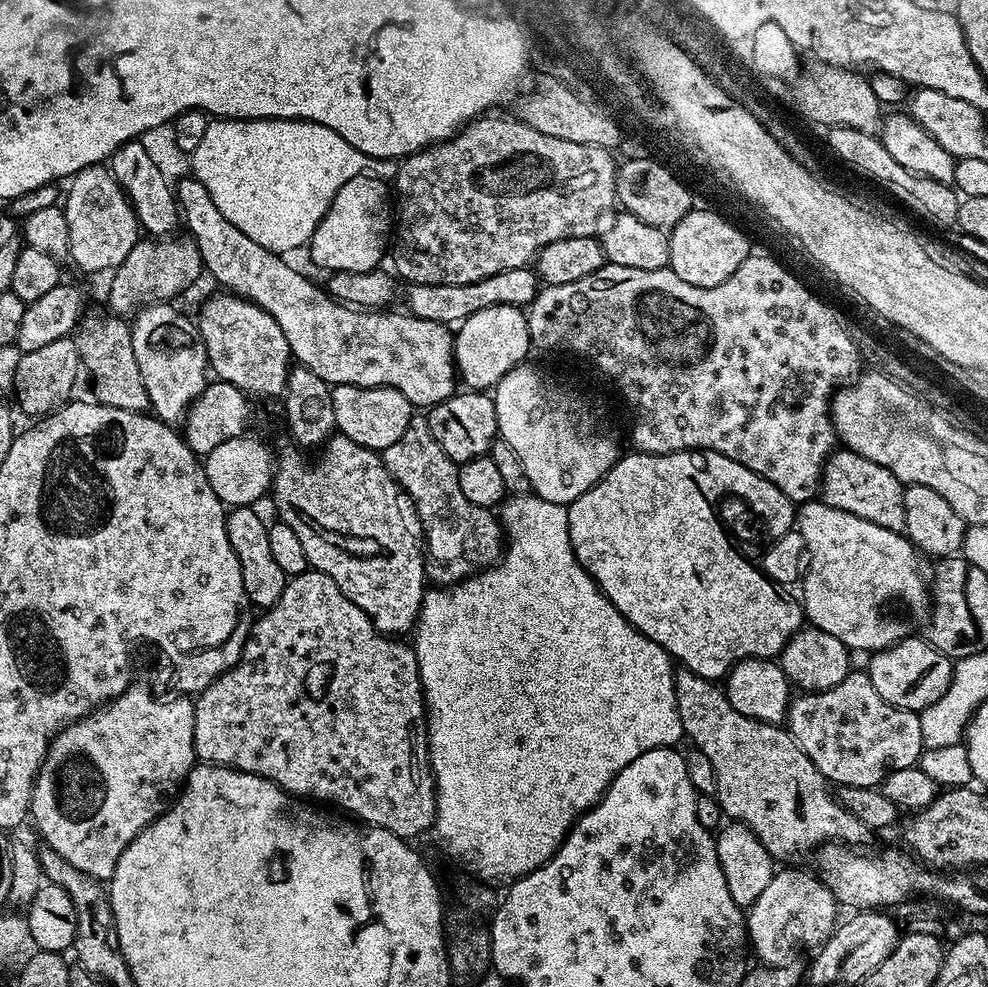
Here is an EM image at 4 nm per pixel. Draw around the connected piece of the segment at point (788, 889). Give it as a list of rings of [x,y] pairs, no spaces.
[[[784,866],[782,870],[777,869],[770,880],[765,890],[762,890],[758,899],[754,902],[749,909],[747,909],[745,917],[745,928],[748,931],[749,945],[754,948],[754,952],[759,960],[765,967],[769,968],[781,968],[782,966],[788,966],[795,963],[796,956],[790,953],[790,950],[786,944],[786,932],[789,930],[792,922],[796,924],[796,928],[800,934],[801,940],[811,950],[819,949],[825,944],[831,937],[833,931],[838,925],[838,911],[840,911],[840,905],[837,903],[833,894],[829,888],[822,883],[819,877],[806,870],[800,868],[788,868],[792,866]]]

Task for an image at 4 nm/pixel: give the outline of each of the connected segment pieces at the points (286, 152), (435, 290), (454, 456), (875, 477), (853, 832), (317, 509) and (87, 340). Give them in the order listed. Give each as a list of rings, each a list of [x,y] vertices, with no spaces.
[[[209,119],[206,134],[198,141],[198,150],[190,154],[191,175],[214,198],[214,206],[246,238],[254,238],[258,246],[277,254],[289,254],[295,248],[303,249],[311,241],[318,222],[330,210],[334,194],[355,176],[374,176],[377,178],[395,177],[398,167],[395,159],[381,160],[368,156],[365,152],[354,150],[346,138],[334,134],[321,124],[309,120],[225,120]]]
[[[531,267],[527,268],[515,268],[514,270],[502,270],[502,274],[494,274],[490,278],[482,278],[478,282],[470,282],[466,286],[430,286],[429,284],[408,284],[406,290],[408,293],[403,293],[402,300],[405,300],[408,305],[406,305],[407,311],[411,315],[422,318],[423,320],[429,320],[430,322],[438,322],[439,324],[447,324],[449,326],[459,325],[460,321],[470,318],[470,314],[478,314],[478,310],[486,310],[486,306],[514,306],[515,308],[524,308],[525,306],[531,304],[532,299],[536,297],[538,291],[538,277]]]
[[[484,390],[457,391],[427,409],[426,419],[430,434],[434,434],[438,446],[442,446],[442,450],[446,450],[446,454],[458,466],[470,462],[470,458],[489,455],[493,442],[498,438],[496,402]]]
[[[833,451],[824,464],[822,477],[822,499],[824,503],[838,510],[846,510],[866,522],[886,526],[886,530],[903,533],[906,526],[906,506],[904,505],[905,485],[900,483],[890,470],[862,458],[857,452]]]
[[[681,667],[675,673],[674,694],[678,702],[678,714],[684,727],[684,736],[692,739],[695,751],[706,754],[710,758],[710,766],[714,766],[716,779],[716,801],[720,803],[721,813],[729,821],[745,824],[752,833],[766,846],[766,850],[777,861],[788,862],[791,856],[800,856],[803,852],[811,853],[821,844],[839,842],[849,846],[864,846],[874,836],[873,829],[867,828],[850,810],[840,805],[834,795],[829,781],[825,780],[810,762],[810,758],[798,746],[798,742],[788,733],[787,727],[778,724],[767,724],[754,718],[746,718],[746,714],[738,714],[734,706],[730,706],[723,687],[719,683],[702,678],[688,668]]]
[[[333,434],[319,449],[320,457],[313,464],[307,464],[303,455],[299,447],[288,446],[275,461],[270,499],[276,503],[279,523],[290,526],[290,530],[298,534],[309,565],[334,578],[338,590],[363,610],[380,632],[393,638],[403,637],[403,632],[411,633],[420,619],[426,591],[426,556],[421,541],[418,536],[416,541],[404,517],[404,512],[413,511],[412,500],[388,473],[377,449],[358,446],[358,442],[350,442],[350,438]]]
[[[88,314],[81,319],[78,328],[80,363],[86,376],[92,379],[91,399],[118,410],[147,413],[150,405],[146,386],[142,386],[142,374],[138,374],[138,361],[134,359],[134,342],[129,321],[111,314]]]

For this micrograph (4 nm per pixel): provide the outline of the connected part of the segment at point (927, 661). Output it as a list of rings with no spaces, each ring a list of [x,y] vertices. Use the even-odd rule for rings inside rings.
[[[916,639],[899,640],[881,652],[871,653],[867,657],[866,671],[870,682],[874,682],[874,690],[878,690],[878,694],[882,694],[890,706],[919,714],[926,706],[934,706],[934,702],[946,694],[954,661],[943,656],[927,639]]]

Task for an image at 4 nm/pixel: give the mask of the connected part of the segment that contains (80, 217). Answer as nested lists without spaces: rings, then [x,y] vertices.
[[[91,164],[76,173],[72,183],[76,184],[70,185],[68,192],[66,188],[62,200],[66,230],[70,230],[67,259],[84,272],[111,273],[141,239],[142,229],[135,210],[107,167]]]

